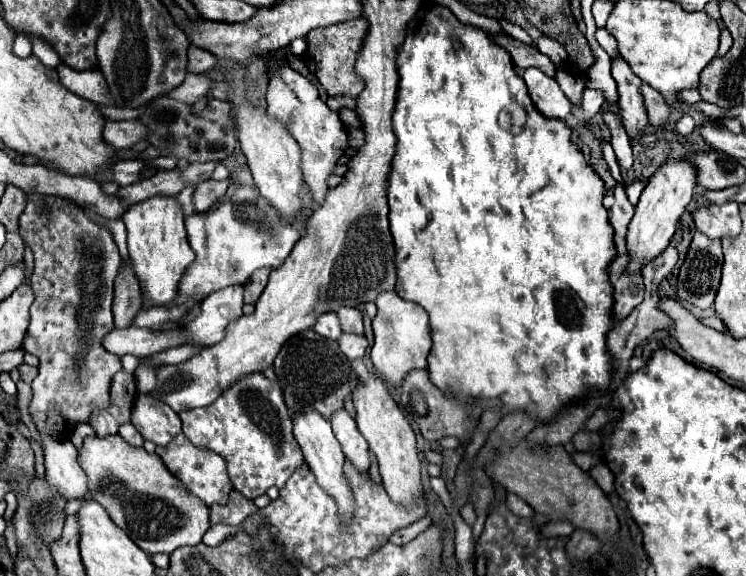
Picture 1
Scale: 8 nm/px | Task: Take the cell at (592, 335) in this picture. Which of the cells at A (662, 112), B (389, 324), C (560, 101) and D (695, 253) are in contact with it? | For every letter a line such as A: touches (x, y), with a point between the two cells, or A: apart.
A: apart
B: touches (426, 312)
C: touches (534, 103)
D: apart

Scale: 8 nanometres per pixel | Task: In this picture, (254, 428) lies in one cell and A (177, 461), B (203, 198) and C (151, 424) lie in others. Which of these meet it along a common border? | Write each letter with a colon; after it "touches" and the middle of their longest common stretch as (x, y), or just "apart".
A: touches (212, 452)
B: apart
C: touches (181, 422)

